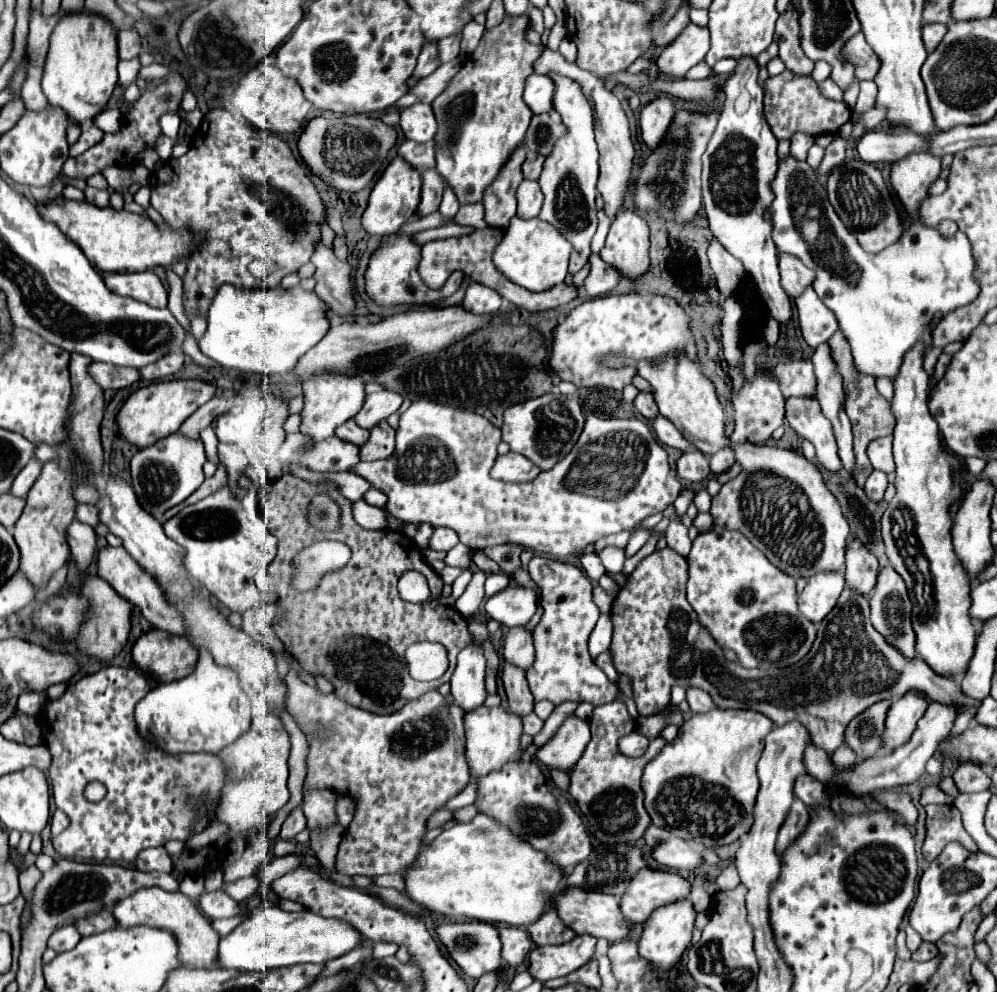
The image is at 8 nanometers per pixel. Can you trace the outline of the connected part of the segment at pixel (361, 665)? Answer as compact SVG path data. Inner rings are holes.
M283 474L277 482L263 486L259 494L263 518L271 534L279 540L277 556L267 568L273 578L273 604L277 606L273 628L285 644L285 650L293 654L307 672L321 672L333 684L333 692L339 698L369 712L393 714L409 702L409 698L401 696L403 682L411 680L405 650L415 642L437 642L445 646L449 654L449 672L443 674L441 682L449 682L457 652L473 642L467 620L455 608L441 606L438 602L444 582L423 560L419 546L403 532L367 530L359 526L353 520L351 502L339 492L329 494L341 508L339 528L333 532L317 532L305 522L305 508L315 494L319 494L317 486L291 474ZM319 540L345 542L353 556L339 572L327 572L315 588L305 592L295 590L291 586L295 570L293 558L299 550ZM407 570L419 570L427 578L430 591L434 586L435 591L431 591L433 602L411 604L399 596L397 580L399 574Z

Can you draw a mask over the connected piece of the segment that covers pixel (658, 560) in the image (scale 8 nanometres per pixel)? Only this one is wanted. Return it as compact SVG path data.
M671 548L655 550L647 558L639 562L639 566L629 574L629 582L619 590L619 594L613 600L611 608L611 620L613 620L613 640L611 640L611 652L613 652L613 664L617 672L629 674L633 678L633 700L637 704L637 710L641 716L651 716L671 702L671 688L683 686L683 688L701 688L711 694L715 704L723 710L755 710L765 714L775 726L783 726L791 720L801 722L809 732L813 742L827 750L829 754L843 744L843 732L847 724L861 712L865 712L869 706L881 700L897 700L907 692L919 692L927 694L933 702L941 702L947 706L957 708L959 712L965 712L973 706L981 706L981 702L969 698L961 684L953 678L941 678L939 674L933 674L929 666L925 666L925 660L919 656L907 658L903 656L897 646L889 644L877 630L873 628L869 620L869 598L845 588L837 600L837 606L823 618L821 626L817 628L817 638L813 642L813 648L809 654L799 660L797 664L781 670L761 670L761 668L743 668L737 662L729 662L721 650L721 646L715 642L715 638L705 630L705 626L699 622L695 610L689 606L685 598L685 582L687 582L687 560L673 552Z

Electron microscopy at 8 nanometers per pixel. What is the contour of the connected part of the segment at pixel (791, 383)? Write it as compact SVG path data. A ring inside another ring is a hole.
M793 358L791 362L775 364L767 370L781 384L785 398L817 398L817 378L809 358Z

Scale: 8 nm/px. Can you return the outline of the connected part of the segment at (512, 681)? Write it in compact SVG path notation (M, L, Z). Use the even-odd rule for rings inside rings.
M505 662L501 678L503 678L503 686L505 686L505 692L507 692L507 700L509 700L509 710L517 716L531 714L533 706L535 706L535 698L529 692L525 672L517 670L515 666L509 666Z

